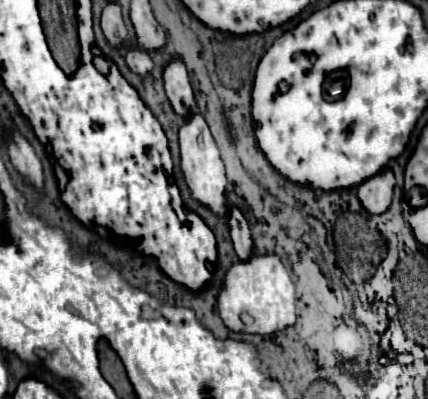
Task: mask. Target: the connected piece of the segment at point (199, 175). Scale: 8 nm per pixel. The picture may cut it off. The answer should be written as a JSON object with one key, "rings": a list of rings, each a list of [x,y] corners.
{"rings":[[[197,112],[179,128],[179,146],[181,146],[181,170],[183,170],[183,176],[189,186],[191,196],[199,204],[207,206],[215,216],[227,218],[229,204],[227,204],[227,192],[225,192],[225,188],[227,188],[225,166],[219,156],[217,144],[209,132],[207,122]]]}

